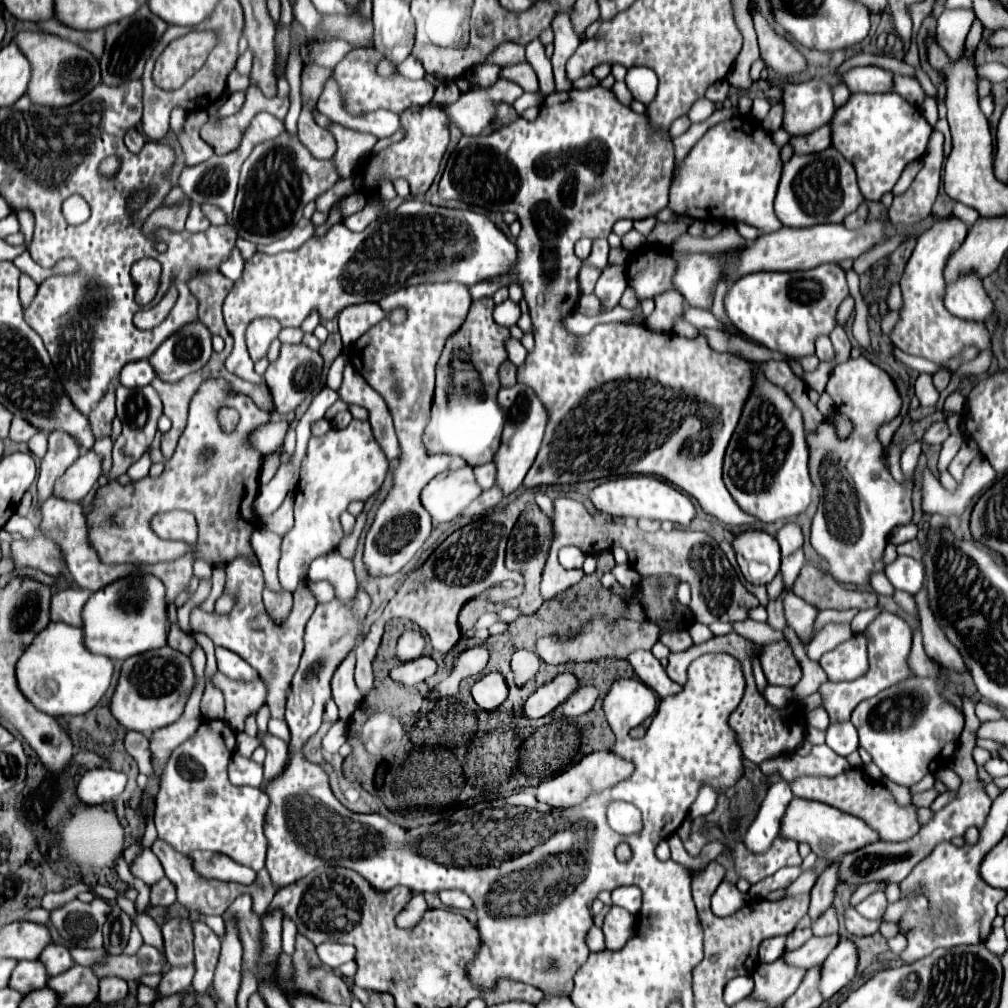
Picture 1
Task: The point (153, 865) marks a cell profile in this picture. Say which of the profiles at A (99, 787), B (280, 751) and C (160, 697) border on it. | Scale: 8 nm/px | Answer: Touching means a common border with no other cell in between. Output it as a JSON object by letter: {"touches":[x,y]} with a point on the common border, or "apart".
{"A":"apart","B":"apart","C":"apart"}

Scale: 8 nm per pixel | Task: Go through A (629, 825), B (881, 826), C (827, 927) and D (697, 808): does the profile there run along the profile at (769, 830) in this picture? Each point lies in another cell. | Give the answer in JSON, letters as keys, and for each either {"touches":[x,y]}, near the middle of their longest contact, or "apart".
{"A":"apart","B":{"touches":[789,790]},"C":"apart","D":"apart"}

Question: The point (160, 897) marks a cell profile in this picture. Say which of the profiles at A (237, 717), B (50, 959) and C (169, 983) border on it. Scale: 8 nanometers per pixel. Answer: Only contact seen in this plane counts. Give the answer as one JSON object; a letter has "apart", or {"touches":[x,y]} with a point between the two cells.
{"A":"apart","B":"apart","C":"apart"}

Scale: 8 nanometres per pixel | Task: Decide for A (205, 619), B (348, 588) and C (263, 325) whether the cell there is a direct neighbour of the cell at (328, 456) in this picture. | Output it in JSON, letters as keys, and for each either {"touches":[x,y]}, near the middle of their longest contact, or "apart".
{"A":{"touches":[298,583]},"B":{"touches":[315,558]},"C":"apart"}

